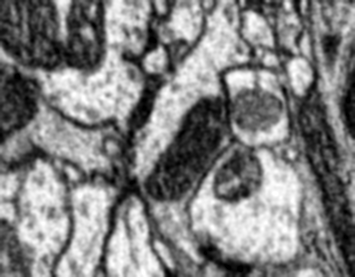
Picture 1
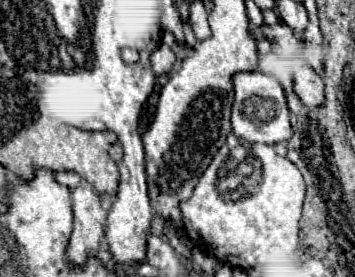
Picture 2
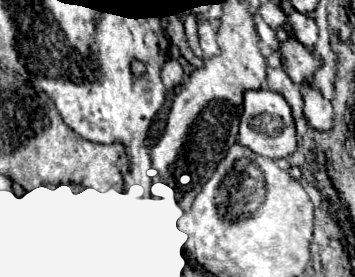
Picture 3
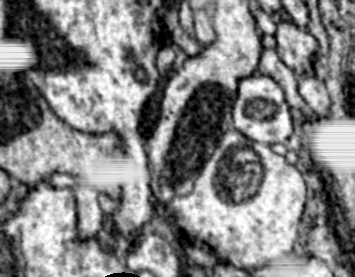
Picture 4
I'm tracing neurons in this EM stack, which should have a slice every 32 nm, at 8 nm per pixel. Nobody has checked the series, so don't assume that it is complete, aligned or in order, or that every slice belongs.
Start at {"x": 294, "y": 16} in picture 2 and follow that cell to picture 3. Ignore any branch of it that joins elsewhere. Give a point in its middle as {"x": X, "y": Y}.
{"x": 305, "y": 29}

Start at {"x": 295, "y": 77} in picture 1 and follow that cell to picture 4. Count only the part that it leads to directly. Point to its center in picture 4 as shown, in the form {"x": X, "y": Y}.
{"x": 316, "y": 97}

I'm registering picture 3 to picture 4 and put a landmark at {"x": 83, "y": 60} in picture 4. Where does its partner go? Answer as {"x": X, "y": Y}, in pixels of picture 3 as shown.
{"x": 92, "y": 71}

